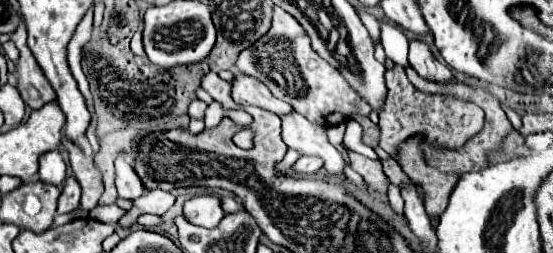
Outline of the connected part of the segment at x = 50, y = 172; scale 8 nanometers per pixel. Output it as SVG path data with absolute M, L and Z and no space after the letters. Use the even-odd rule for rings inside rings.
M52 150L50 154L42 156L38 162L40 162L38 176L40 176L42 182L58 186L66 178L66 164L64 164L64 160L62 160L58 150Z

